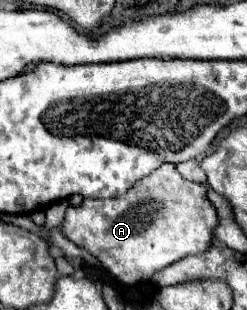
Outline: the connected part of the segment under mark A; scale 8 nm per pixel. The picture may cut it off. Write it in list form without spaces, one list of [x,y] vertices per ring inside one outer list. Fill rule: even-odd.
[[[162,164],[152,174],[138,180],[124,196],[112,200],[94,200],[86,198],[82,206],[68,208],[66,218],[62,222],[62,232],[76,246],[88,250],[92,256],[100,260],[100,264],[114,274],[118,280],[150,280],[154,272],[164,270],[168,264],[182,260],[186,256],[204,254],[214,240],[214,228],[218,226],[216,208],[206,198],[206,188],[202,184],[190,182],[182,178],[174,164]]]

